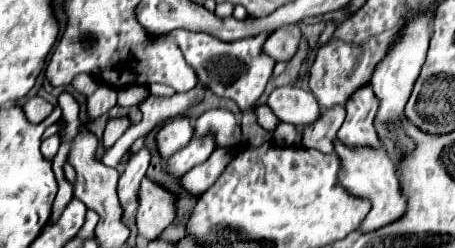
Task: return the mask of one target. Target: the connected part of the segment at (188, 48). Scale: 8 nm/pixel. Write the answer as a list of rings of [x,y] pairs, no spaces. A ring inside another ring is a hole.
[[[174,29],[167,34],[157,35],[157,40],[173,38],[178,47],[182,49],[188,65],[192,65],[198,73],[198,79],[204,81],[212,93],[218,97],[230,97],[232,101],[238,103],[242,109],[242,133],[244,133],[244,143],[248,145],[262,145],[268,141],[272,135],[264,131],[252,113],[254,101],[264,93],[264,87],[272,75],[274,61],[270,57],[264,57],[260,53],[260,45],[264,43],[264,37],[268,33],[260,33],[256,37],[248,37],[244,41],[234,41],[234,43],[224,43],[216,39],[214,35],[202,33],[202,31],[188,31],[188,29]]]

